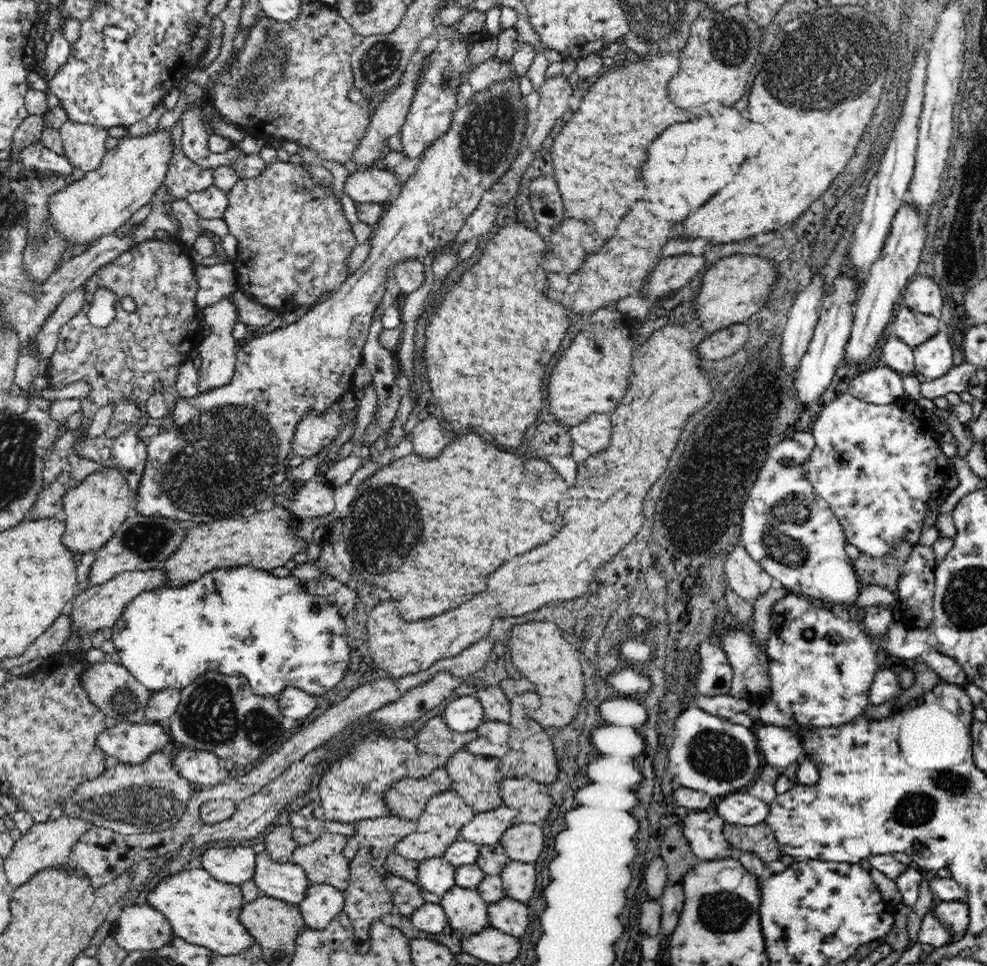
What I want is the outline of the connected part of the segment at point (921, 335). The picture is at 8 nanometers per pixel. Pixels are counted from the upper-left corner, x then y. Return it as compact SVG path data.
M904 306L893 317L890 329L894 330L893 336L898 337L902 342L909 344L913 349L932 338L938 330L944 329L940 324L940 316L932 316L921 313L914 313Z

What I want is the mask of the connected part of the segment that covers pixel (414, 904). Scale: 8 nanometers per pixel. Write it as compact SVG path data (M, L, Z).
M384 873L384 885L392 893L395 912L410 915L425 903L420 886L410 880Z

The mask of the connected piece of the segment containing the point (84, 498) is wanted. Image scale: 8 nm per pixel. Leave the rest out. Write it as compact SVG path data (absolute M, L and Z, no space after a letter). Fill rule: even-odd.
M105 468L86 476L63 497L62 508L66 513L64 546L72 553L97 552L116 534L128 518L132 492L125 476L116 468Z

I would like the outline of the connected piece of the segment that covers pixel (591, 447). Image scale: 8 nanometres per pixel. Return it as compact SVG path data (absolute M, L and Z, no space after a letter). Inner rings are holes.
M590 414L584 422L570 427L570 434L574 442L578 442L590 454L602 452L610 444L612 434L610 414Z

